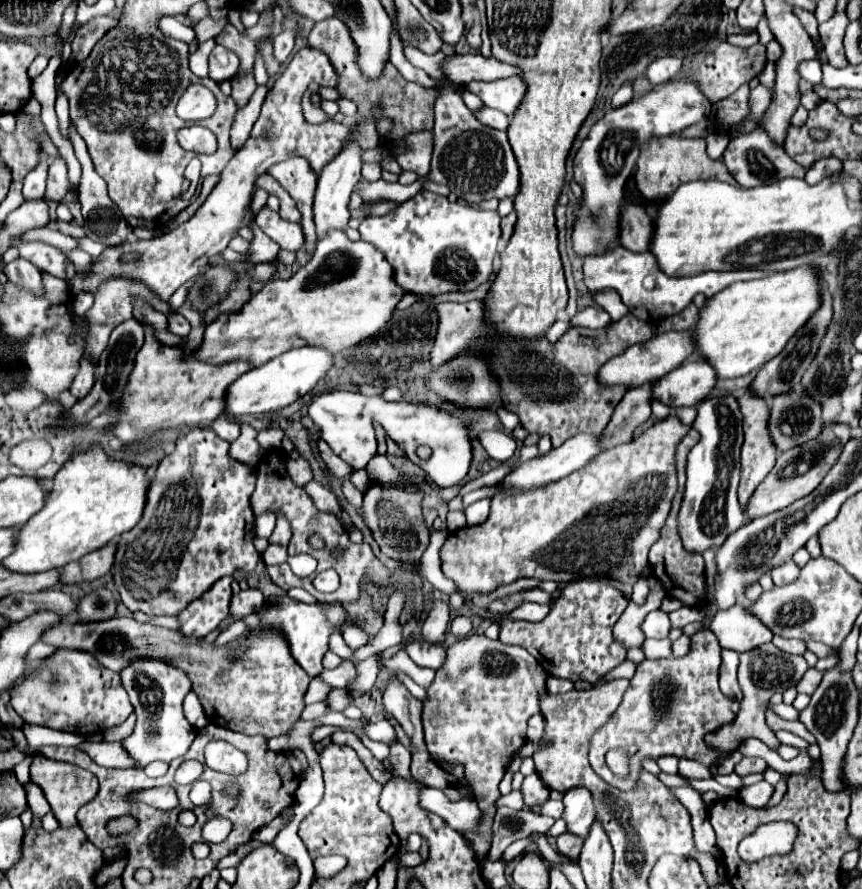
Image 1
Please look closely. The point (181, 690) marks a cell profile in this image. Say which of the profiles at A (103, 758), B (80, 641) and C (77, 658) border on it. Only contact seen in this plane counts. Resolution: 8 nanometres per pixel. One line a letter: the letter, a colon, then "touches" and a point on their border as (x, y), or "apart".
A: touches (128, 754)
B: touches (169, 660)
C: touches (125, 691)

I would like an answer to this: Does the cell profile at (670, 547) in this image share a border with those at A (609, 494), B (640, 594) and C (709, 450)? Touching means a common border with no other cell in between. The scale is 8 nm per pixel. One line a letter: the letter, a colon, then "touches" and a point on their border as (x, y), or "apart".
A: touches (657, 537)
B: touches (651, 571)
C: touches (679, 535)

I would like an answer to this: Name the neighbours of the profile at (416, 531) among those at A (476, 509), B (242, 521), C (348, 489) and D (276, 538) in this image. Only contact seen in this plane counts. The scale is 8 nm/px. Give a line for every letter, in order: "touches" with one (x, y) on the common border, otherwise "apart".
A: apart
B: apart
C: touches (362, 504)
D: apart

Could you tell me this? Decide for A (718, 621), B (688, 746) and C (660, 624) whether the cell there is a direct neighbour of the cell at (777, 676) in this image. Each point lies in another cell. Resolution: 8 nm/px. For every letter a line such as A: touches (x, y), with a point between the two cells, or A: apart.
A: touches (755, 647)
B: touches (717, 730)
C: apart

